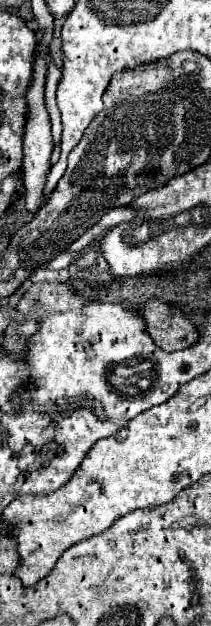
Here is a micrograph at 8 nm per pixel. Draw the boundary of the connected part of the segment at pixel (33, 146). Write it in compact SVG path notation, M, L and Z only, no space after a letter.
M38 45L38 55L34 61L34 81L28 89L28 105L30 105L30 117L28 117L28 127L26 127L26 137L24 137L24 199L26 199L26 209L30 215L34 215L42 203L44 203L44 183L46 175L50 173L50 155L52 155L52 133L50 133L50 117L44 105L44 83L46 83L46 59L40 53L42 47Z

